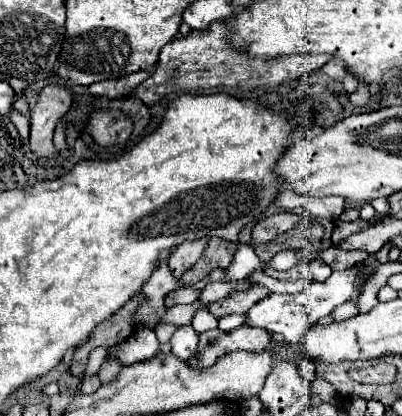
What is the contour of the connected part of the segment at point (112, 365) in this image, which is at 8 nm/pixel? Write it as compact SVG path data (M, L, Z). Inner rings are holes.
M114 359L110 363L102 363L102 367L98 371L98 377L100 377L102 383L112 383L118 377L120 369L122 369L122 363L118 359Z

